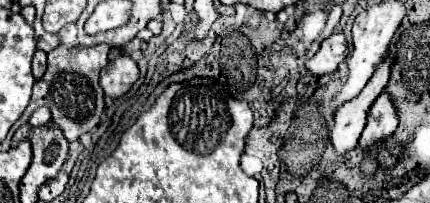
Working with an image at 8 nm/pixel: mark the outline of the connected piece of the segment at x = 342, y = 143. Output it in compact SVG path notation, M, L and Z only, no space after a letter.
M384 60L378 70L374 72L372 80L364 86L364 90L352 98L350 102L342 104L334 116L334 128L330 132L330 142L334 146L334 152L342 158L348 150L352 150L358 144L358 138L366 126L368 110L372 102L382 94L386 82L388 82L388 60Z

